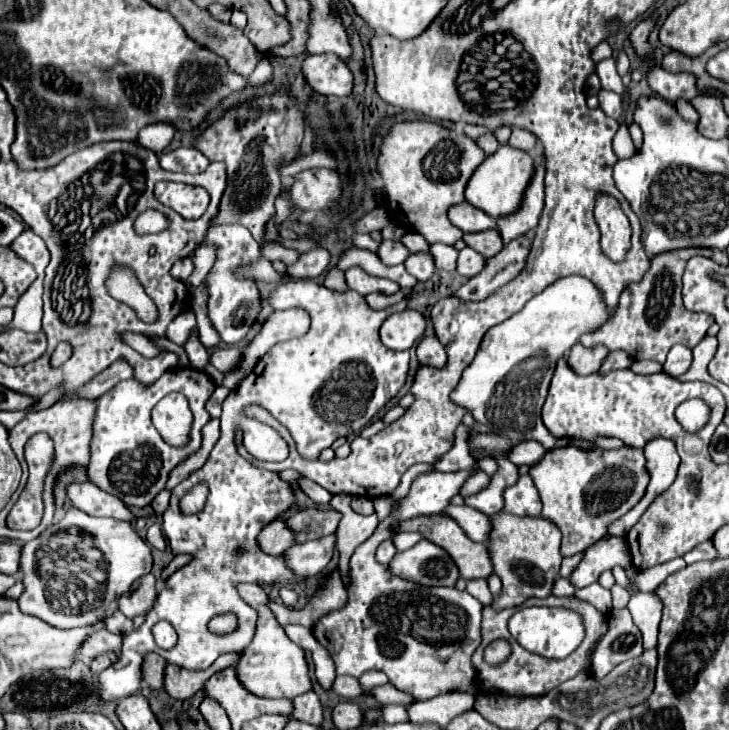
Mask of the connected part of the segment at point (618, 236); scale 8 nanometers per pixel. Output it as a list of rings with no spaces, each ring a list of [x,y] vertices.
[[[610,194],[596,196],[594,218],[602,232],[602,250],[612,260],[624,260],[630,248],[630,222],[620,208],[620,202]]]

